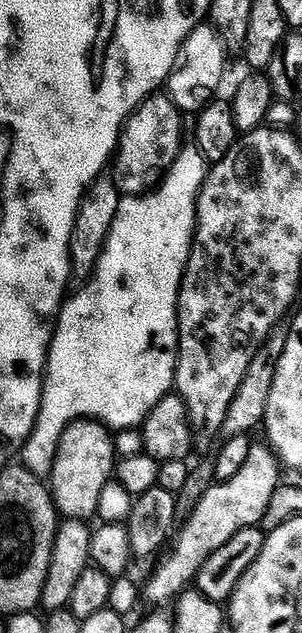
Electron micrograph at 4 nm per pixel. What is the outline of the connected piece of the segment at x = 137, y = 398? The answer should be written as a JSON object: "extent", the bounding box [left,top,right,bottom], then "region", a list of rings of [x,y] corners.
{"extent":[19,145,207,477],"region":[[[195,145],[182,146],[177,160],[168,175],[161,180],[159,186],[136,197],[122,198],[119,213],[113,222],[109,239],[105,242],[105,250],[101,252],[101,259],[92,272],[89,284],[78,295],[70,294],[66,298],[59,314],[55,319],[53,339],[49,342],[49,361],[45,365],[43,386],[41,388],[41,408],[37,414],[37,424],[25,441],[25,446],[19,452],[20,462],[31,473],[40,477],[52,476],[55,457],[59,449],[59,441],[69,425],[76,419],[86,417],[98,420],[110,429],[133,429],[144,424],[145,418],[155,409],[160,399],[164,399],[175,387],[177,374],[177,294],[181,292],[181,279],[185,275],[185,267],[189,264],[189,253],[193,250],[195,228],[197,226],[197,197],[201,194],[201,187],[205,183],[207,164],[201,156],[201,151]]]}

